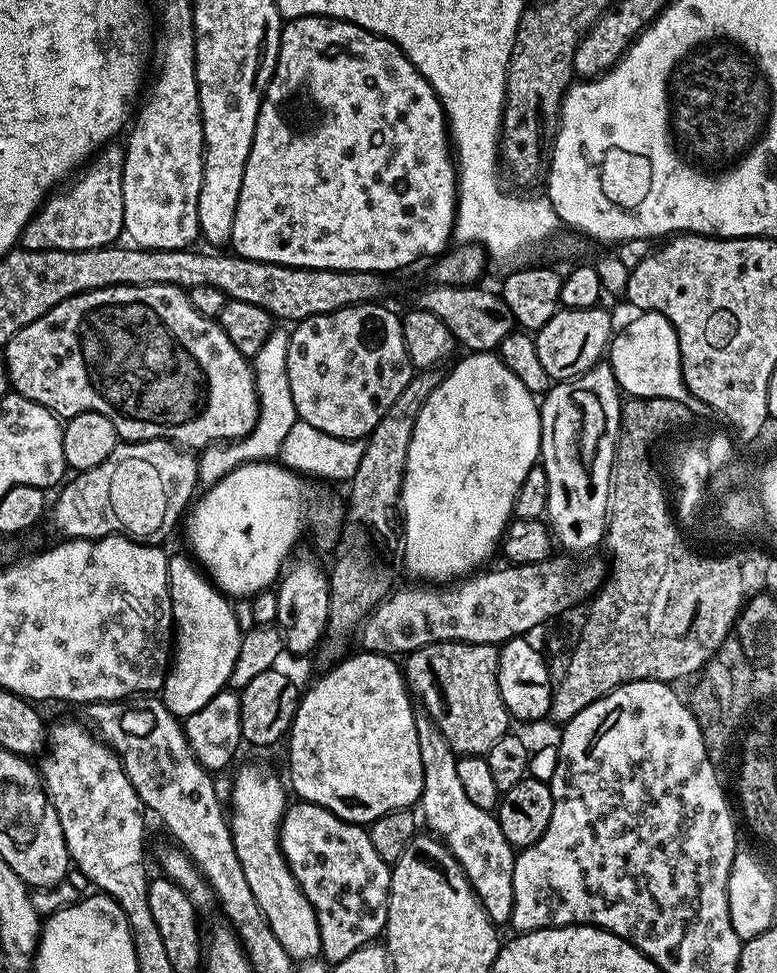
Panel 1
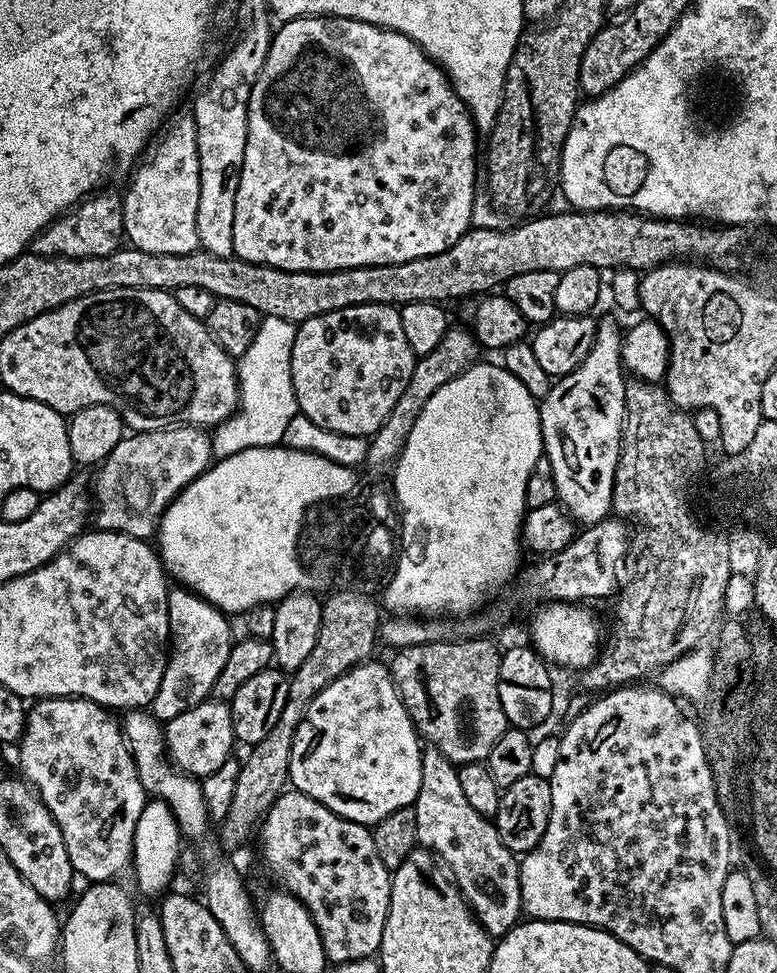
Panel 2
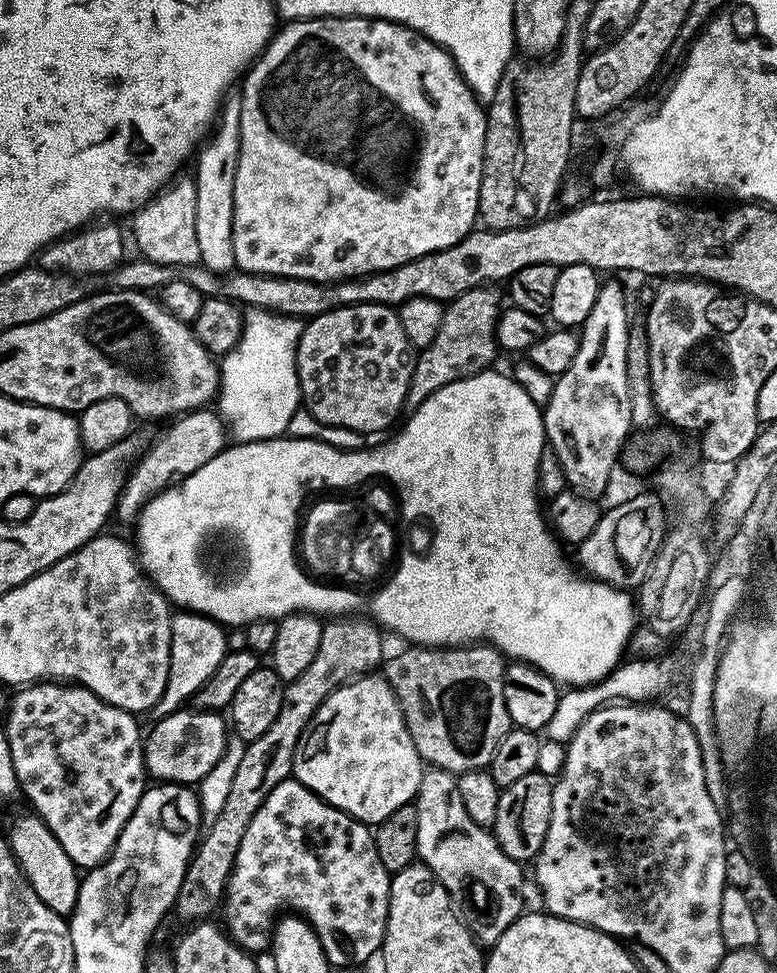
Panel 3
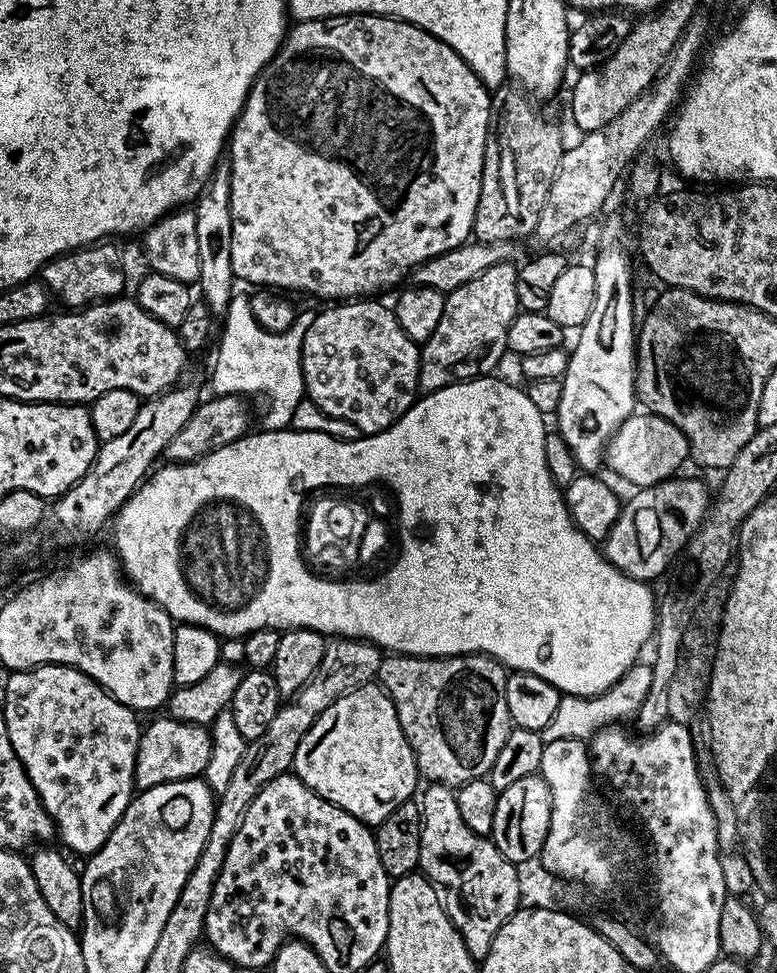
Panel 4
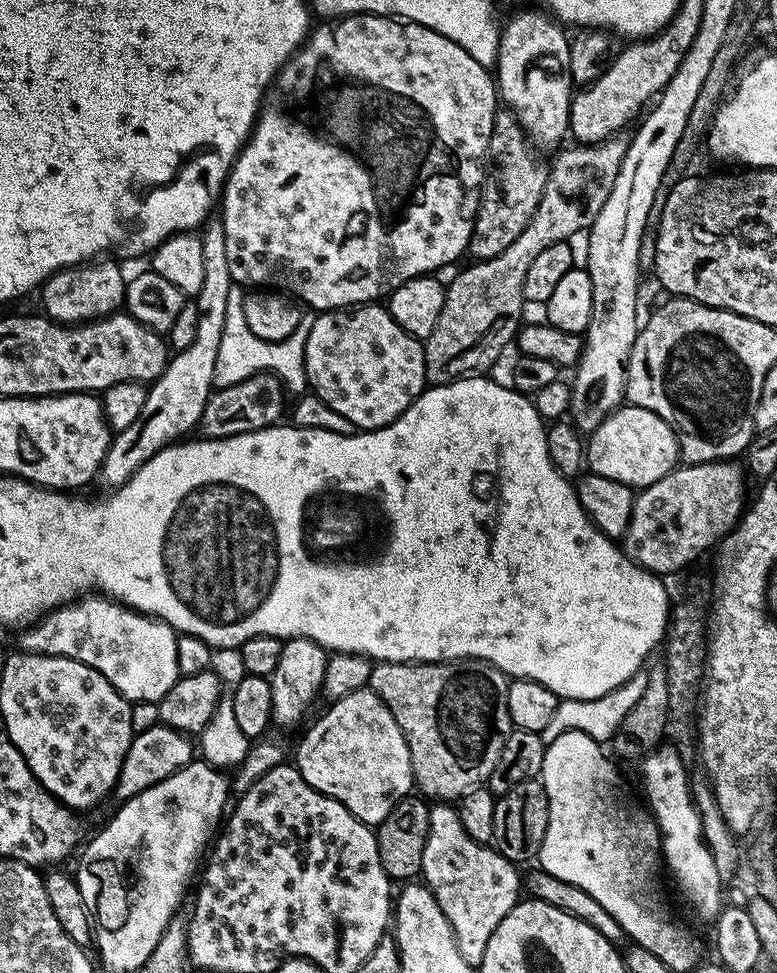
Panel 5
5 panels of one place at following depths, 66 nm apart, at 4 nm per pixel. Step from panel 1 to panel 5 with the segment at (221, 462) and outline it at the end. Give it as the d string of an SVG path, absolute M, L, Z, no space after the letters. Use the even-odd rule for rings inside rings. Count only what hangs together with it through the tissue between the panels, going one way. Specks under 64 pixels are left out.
M239 287L230 290L230 302L226 302L226 326L222 334L222 346L218 346L218 362L214 362L214 385L216 388L234 386L259 372L270 372L277 376L289 393L300 394L308 388L304 375L304 347L306 335L295 334L280 343L263 341L250 332L243 312L245 293Z

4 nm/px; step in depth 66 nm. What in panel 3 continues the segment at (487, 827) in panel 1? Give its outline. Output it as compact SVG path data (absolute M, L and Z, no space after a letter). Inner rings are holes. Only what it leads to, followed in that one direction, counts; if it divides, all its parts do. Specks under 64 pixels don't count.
M429 767L424 773L420 789L416 791L415 805L418 810L418 846L416 855L419 863L428 869L442 882L442 886L452 899L452 906L460 921L470 930L470 934L481 949L491 949L492 945L506 934L506 930L525 911L524 905L524 872L517 861L511 860L498 846L495 835L483 828L462 806L462 794L458 794L457 777L441 768Z

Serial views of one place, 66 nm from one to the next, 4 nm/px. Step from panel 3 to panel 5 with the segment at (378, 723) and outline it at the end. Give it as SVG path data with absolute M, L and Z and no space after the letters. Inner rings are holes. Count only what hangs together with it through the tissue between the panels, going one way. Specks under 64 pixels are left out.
M359 688L354 694L346 694L346 698L333 700L329 708L313 722L308 733L300 740L296 748L294 766L302 774L302 778L314 790L342 802L350 814L357 816L361 822L369 826L378 826L394 810L394 806L403 796L413 791L414 781L410 766L410 750L406 746L406 738L402 730L398 730L398 722L394 722L394 714L374 694L372 689Z

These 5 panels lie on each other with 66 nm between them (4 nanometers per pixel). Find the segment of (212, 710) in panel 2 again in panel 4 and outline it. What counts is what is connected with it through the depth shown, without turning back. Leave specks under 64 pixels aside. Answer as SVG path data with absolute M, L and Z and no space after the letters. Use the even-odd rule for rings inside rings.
M171 718L156 720L140 733L136 755L135 787L143 790L175 780L199 777L210 762L212 733L203 724L183 724Z

